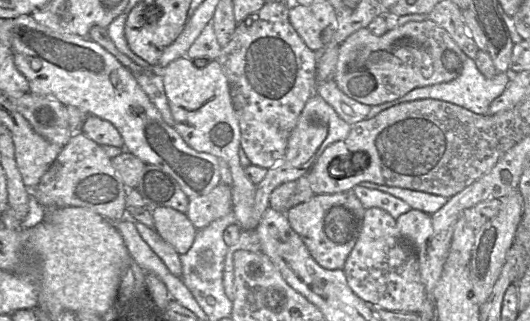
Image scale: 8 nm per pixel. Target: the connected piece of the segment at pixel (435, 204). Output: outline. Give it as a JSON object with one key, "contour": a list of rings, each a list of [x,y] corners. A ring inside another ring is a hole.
{"contour":[[[361,182],[358,186],[388,193],[405,201],[411,206],[411,208],[423,211],[429,215],[438,211],[448,201],[448,198],[439,195],[433,195],[426,192],[409,190],[400,187],[379,185],[371,182]]]}

